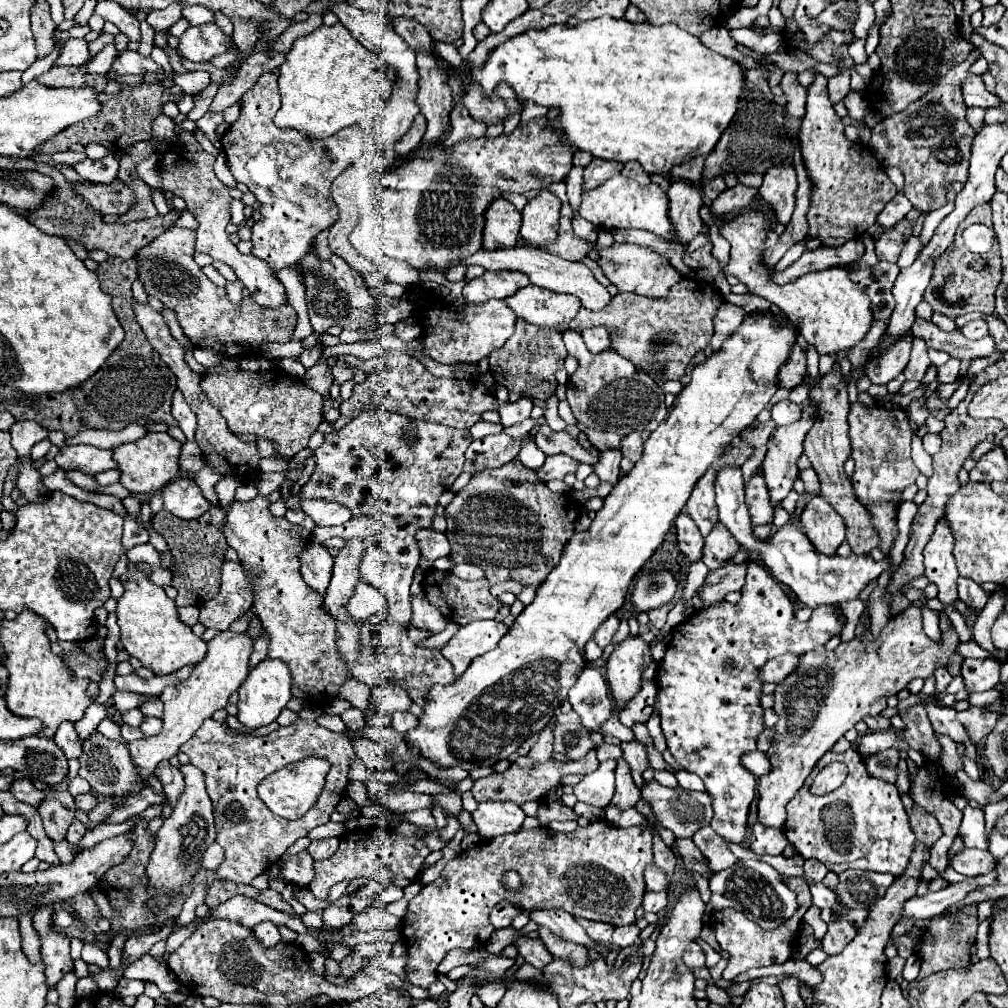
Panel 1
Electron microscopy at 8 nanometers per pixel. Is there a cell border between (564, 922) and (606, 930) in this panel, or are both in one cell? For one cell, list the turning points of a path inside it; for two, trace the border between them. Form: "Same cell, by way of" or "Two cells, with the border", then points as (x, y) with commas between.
Two cells, with the border (577, 918), (577, 921), (583, 926), (583, 929), (585, 929), (585, 931), (587, 932), (587, 935), (589, 935), (591, 939), (594, 939), (596, 943)

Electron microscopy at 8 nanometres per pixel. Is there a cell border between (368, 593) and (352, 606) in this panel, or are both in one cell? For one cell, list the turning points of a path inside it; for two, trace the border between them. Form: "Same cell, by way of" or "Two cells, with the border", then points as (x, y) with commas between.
Same cell, by way of (360, 599)

